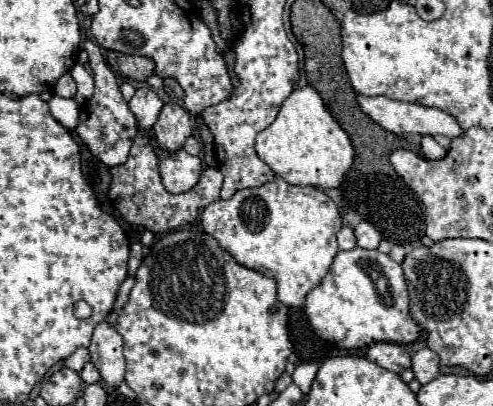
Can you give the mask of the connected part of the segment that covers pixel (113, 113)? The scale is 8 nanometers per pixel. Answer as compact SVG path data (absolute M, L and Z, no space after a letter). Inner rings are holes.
M87 39L83 47L89 53L89 65L91 65L91 69L95 73L95 93L81 107L81 119L79 119L79 125L77 125L77 133L79 133L79 137L83 139L83 143L89 147L89 151L95 157L99 157L107 167L115 167L115 165L125 163L125 159L129 155L133 135L137 133L137 121L135 121L127 101L121 97L115 75L107 67L99 45L93 43L91 39Z

